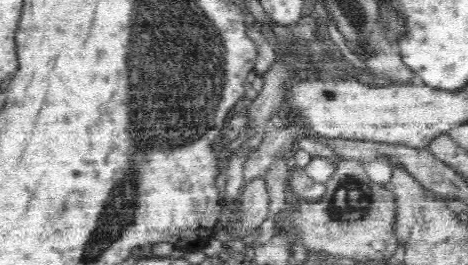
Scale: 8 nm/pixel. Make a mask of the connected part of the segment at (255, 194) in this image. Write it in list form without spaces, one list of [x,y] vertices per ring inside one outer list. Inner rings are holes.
[[[256,176],[252,182],[243,184],[240,190],[240,196],[237,200],[238,219],[236,225],[228,227],[231,235],[237,234],[238,238],[246,238],[247,234],[257,231],[271,214],[269,212],[270,199],[268,190],[264,182],[264,176]]]

